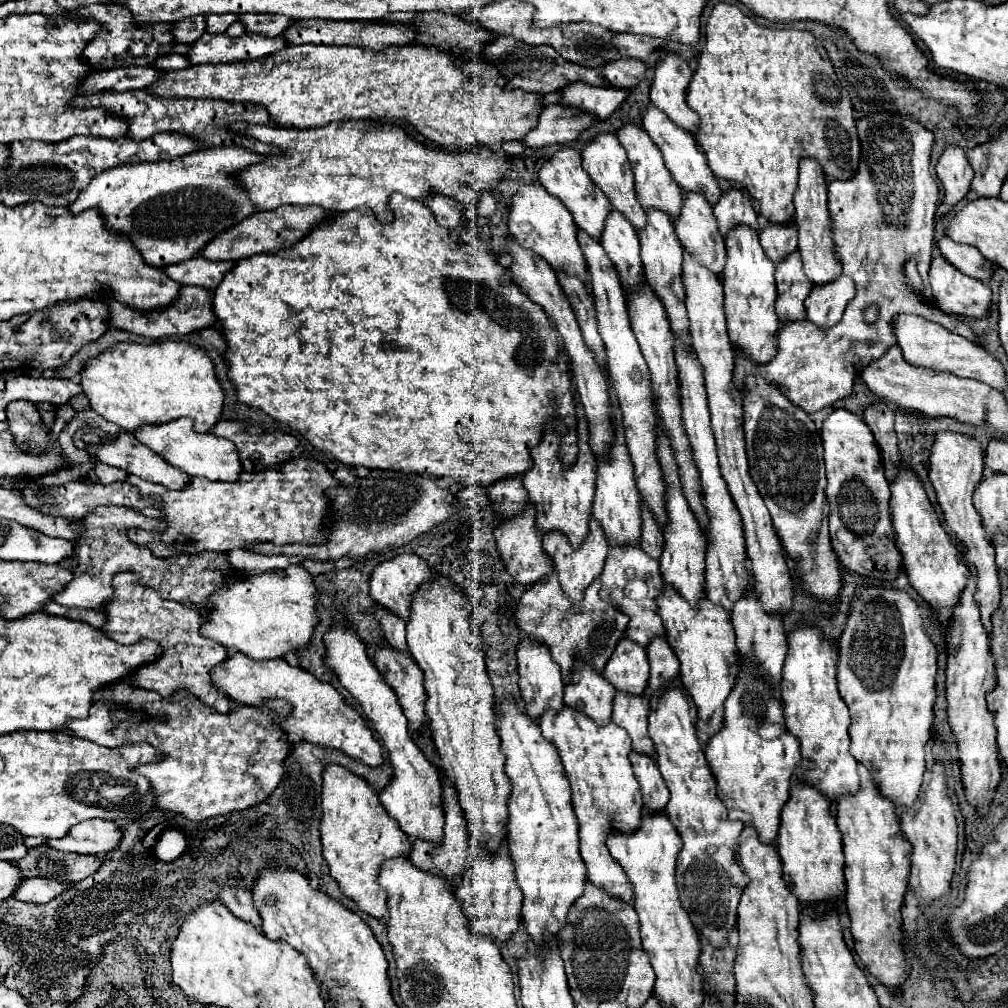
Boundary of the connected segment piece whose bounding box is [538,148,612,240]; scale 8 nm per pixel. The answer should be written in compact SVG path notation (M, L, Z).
M560 148L550 160L546 160L538 172L540 184L554 196L558 196L564 206L570 210L570 214L574 216L574 222L578 228L582 228L584 232L588 232L592 238L600 240L600 232L604 228L604 220L608 216L608 212L612 210L608 198L604 198L604 192L600 188L596 188L596 184L592 182L592 178L588 178L586 170L582 168L582 156L578 150L574 148Z

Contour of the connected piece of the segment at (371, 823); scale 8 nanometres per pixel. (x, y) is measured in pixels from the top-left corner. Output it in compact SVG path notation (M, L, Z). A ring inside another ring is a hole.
M326 766L324 768L324 782L322 782L322 818L320 818L320 840L322 840L322 854L328 862L330 876L340 884L340 890L352 898L362 912L382 920L386 916L386 890L378 884L378 870L386 858L394 856L408 856L412 844L408 836L400 830L398 822L388 816L384 806L378 800L376 790L364 782L364 778L354 776L344 766Z

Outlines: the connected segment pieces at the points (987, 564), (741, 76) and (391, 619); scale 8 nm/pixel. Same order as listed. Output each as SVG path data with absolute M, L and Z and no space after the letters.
M938 432L934 438L932 454L930 454L930 482L936 488L938 504L944 510L944 520L952 534L958 536L960 546L964 548L966 560L976 568L978 572L978 590L976 590L976 602L982 612L982 620L986 630L990 632L990 616L1000 604L1000 580L994 564L994 546L984 538L984 528L980 526L980 514L976 514L976 508L972 504L972 492L976 484L982 480L984 472L984 448L978 438L966 436L960 432Z
M718 2L706 24L706 44L686 90L686 104L700 116L700 126L694 136L714 176L746 186L750 196L760 202L760 214L770 222L788 222L794 218L792 198L798 184L798 158L802 150L818 158L826 178L852 178L858 168L860 140L850 96L840 88L822 42L808 30L766 28L756 24L736 4Z
M374 604L374 618L380 622L380 628L384 632L384 638L388 640L388 644L392 648L398 650L406 650L406 630L404 630L404 622L400 622L400 618L396 618L396 614L392 614L390 610L384 610L384 606Z

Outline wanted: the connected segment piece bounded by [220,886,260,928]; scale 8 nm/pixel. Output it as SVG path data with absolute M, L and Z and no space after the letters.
M226 886L224 890L220 890L220 900L230 908L230 912L250 924L254 924L256 928L260 928L260 916L252 906L252 894L250 890L238 888L238 886Z

